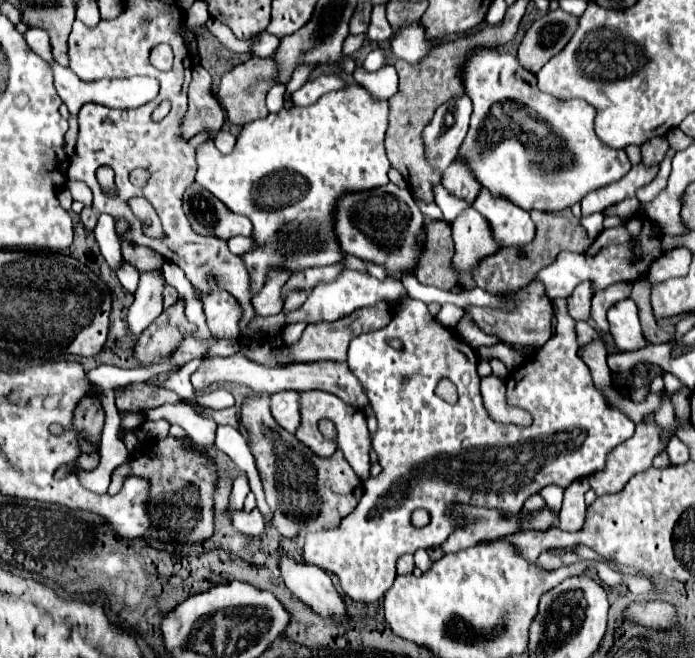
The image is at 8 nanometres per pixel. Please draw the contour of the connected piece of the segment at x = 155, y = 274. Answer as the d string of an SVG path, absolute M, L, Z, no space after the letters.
M160 270L144 272L140 276L140 286L134 294L134 302L128 310L128 324L132 334L144 332L162 314L162 290L164 276Z

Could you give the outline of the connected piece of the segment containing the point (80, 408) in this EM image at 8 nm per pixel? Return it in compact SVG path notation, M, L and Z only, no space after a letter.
M82 398L80 404L76 406L74 412L74 424L78 428L80 434L84 434L84 438L88 438L92 444L98 444L100 434L102 434L102 426L104 426L104 410L98 398Z

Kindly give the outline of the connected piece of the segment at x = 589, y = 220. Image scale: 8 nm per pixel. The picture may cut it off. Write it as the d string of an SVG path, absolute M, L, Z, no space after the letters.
M592 214L592 216L582 216L580 224L588 230L590 238L596 238L602 230L602 214Z

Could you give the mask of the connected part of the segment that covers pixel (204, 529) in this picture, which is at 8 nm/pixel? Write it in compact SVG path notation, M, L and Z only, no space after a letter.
M164 438L152 444L156 458L136 456L130 462L122 464L112 472L112 484L108 488L110 494L116 494L128 474L142 476L150 480L150 516L158 528L158 538L164 542L202 542L212 536L214 532L214 484L216 474L214 468L208 464L208 458L188 446L188 438Z

